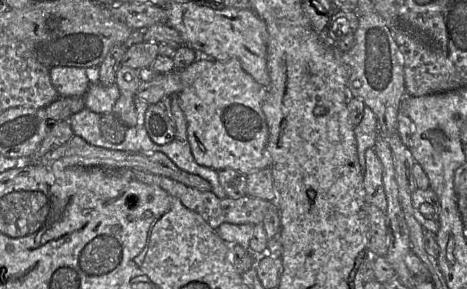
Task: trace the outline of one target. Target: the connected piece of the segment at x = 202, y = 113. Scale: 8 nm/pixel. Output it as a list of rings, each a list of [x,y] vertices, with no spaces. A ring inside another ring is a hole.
[[[198,57],[191,65],[178,70],[184,88],[178,93],[179,105],[187,122],[187,138],[195,161],[217,171],[232,168],[244,175],[269,168],[270,156],[267,152],[269,130],[262,104],[266,88],[246,73],[236,59],[227,61]]]

